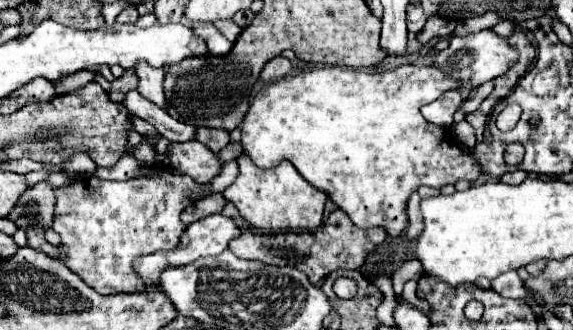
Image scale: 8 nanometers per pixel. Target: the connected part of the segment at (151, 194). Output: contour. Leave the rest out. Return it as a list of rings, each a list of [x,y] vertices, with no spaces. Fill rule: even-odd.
[[[157,164],[153,174],[129,178],[127,182],[101,180],[93,176],[93,190],[87,180],[75,180],[53,188],[57,198],[53,230],[61,236],[63,248],[59,250],[48,243],[41,228],[26,232],[27,244],[53,258],[61,258],[67,268],[79,274],[99,294],[141,292],[145,290],[145,282],[135,274],[133,258],[175,250],[185,232],[179,214],[191,204],[189,194],[211,194],[209,184],[199,184],[187,174],[173,172],[175,170]]]

